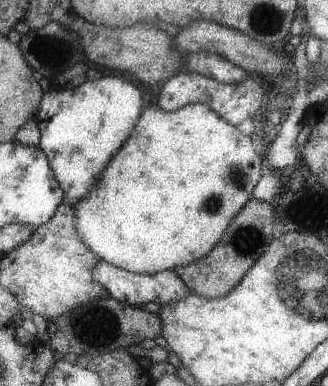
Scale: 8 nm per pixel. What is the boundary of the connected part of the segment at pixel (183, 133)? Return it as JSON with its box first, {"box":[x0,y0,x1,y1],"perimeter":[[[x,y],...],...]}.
{"box":[75,104,262,274],"perimeter":[[[188,104],[171,112],[161,110],[157,105],[145,107],[140,118],[137,119],[135,128],[133,128],[133,136],[129,136],[129,144],[125,144],[125,148],[121,148],[121,152],[117,152],[117,156],[113,156],[113,164],[108,164],[104,178],[100,180],[93,196],[82,200],[75,207],[76,231],[79,233],[80,239],[99,257],[99,260],[126,271],[153,274],[167,269],[173,270],[177,267],[183,267],[207,255],[219,242],[229,223],[243,210],[244,204],[248,202],[249,196],[251,196],[255,182],[259,180],[259,174],[262,174],[259,162],[261,162],[261,158],[255,154],[255,148],[253,148],[253,142],[251,142],[249,135],[239,134],[236,127],[217,116],[217,113],[213,112],[213,109],[210,109],[206,104]]]}

